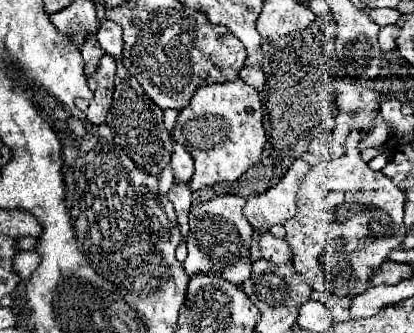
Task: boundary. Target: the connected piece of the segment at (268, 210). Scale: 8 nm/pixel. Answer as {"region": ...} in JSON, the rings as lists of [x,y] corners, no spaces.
{"region":[[[294,160],[290,170],[276,186],[248,198],[242,212],[252,224],[252,228],[270,230],[274,224],[282,224],[296,214],[296,192],[306,172],[308,164],[304,160]]]}

